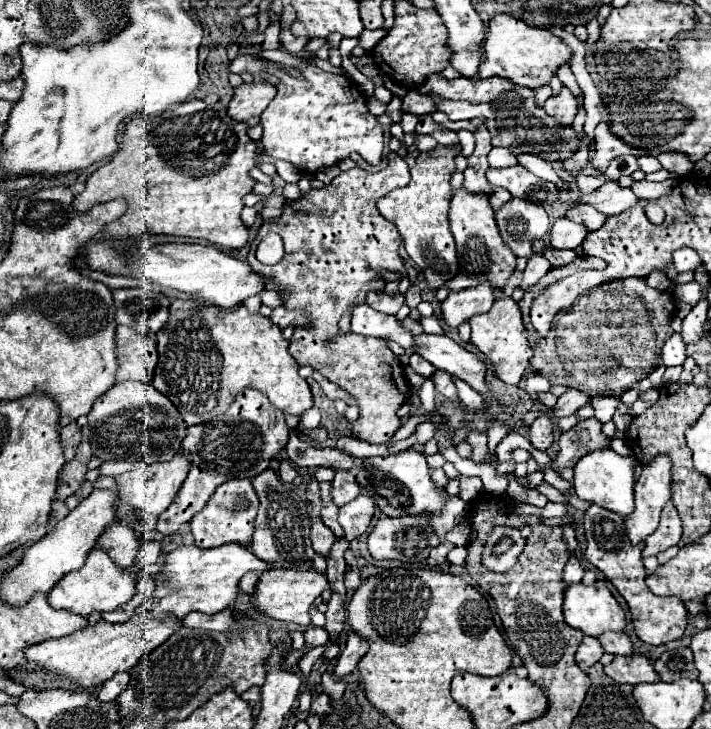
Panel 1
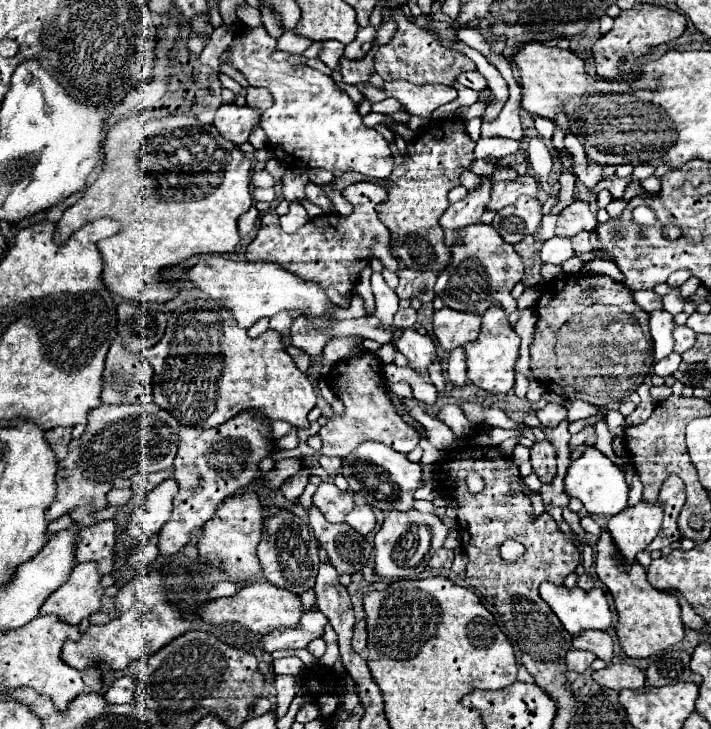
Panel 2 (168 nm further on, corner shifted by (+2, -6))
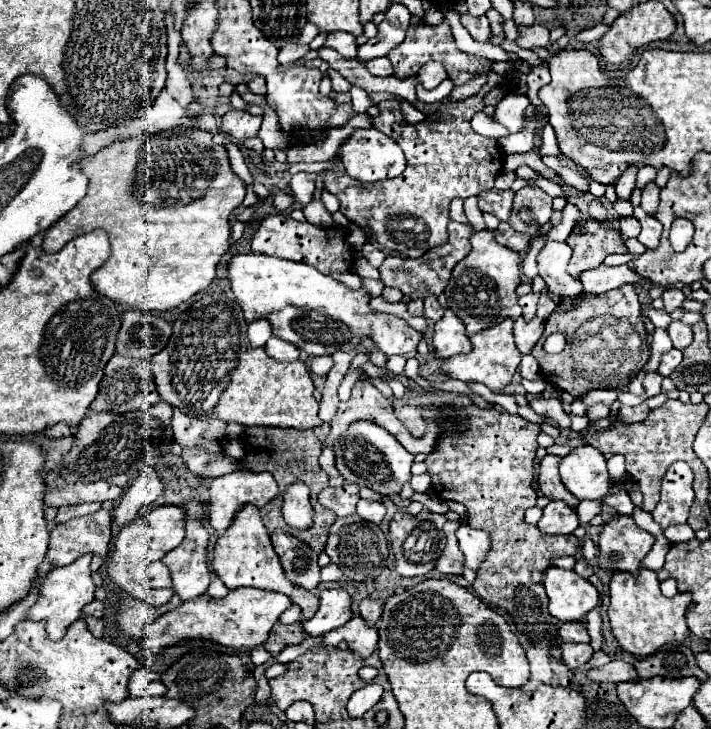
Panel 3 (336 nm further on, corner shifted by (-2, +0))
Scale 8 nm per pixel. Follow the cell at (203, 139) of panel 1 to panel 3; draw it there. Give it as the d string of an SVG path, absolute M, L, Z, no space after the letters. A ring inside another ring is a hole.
M188 126L170 136L158 132L150 138L134 136L118 140L98 154L84 158L80 166L88 178L88 194L50 226L42 244L46 252L58 252L66 242L80 236L80 232L104 228L110 234L112 256L94 274L92 284L110 300L146 312L172 310L208 288L216 276L216 264L230 248L230 214L246 196L246 184L230 168L228 150L212 142L212 132Z

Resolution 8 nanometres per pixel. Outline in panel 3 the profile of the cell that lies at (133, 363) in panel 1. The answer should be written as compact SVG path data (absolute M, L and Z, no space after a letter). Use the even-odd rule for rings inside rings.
M114 354L108 364L106 364L106 374L104 380L100 382L100 392L96 400L92 402L92 410L112 410L112 412L130 412L130 410L142 410L160 400L154 374L150 370L150 362L146 360L134 360L134 358L124 358L120 354Z

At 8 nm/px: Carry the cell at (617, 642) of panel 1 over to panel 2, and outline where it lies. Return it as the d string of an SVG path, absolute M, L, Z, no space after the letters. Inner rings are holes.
M602 630L580 632L578 636L572 638L572 648L576 648L576 650L588 650L588 652L596 654L600 660L604 660L606 664L610 664L612 656L614 656L612 638L610 638L610 634L606 634Z

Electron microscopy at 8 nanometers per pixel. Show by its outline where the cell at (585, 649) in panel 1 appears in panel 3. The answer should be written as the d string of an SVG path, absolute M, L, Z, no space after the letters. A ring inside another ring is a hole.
M564 644L564 646L560 646L560 650L562 650L564 664L568 668L584 666L592 658L592 654L594 654L590 644Z

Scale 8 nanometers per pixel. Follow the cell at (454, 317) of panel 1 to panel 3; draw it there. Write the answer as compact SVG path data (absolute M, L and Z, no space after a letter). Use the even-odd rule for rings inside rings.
M444 310L444 316L434 324L434 354L438 358L450 358L470 350L472 342L464 330L464 322L452 310Z

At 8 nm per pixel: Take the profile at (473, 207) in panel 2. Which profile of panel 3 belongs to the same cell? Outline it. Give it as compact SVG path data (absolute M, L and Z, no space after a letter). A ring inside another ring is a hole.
M450 220L448 224L448 232L450 238L444 246L432 248L430 252L426 252L424 256L412 260L412 258L400 258L400 256L386 256L386 260L380 264L380 280L384 282L384 286L392 286L404 292L404 296L408 300L418 300L418 298L426 298L426 296L438 296L442 294L442 290L446 288L448 280L450 280L450 272L452 268L468 254L470 246L470 236L474 234L472 224L458 224L454 220Z

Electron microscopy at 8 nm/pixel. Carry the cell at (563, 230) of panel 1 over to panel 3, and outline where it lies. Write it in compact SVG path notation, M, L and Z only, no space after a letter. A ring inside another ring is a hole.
M550 240L538 254L538 270L546 288L556 296L574 296L582 292L582 284L566 272L572 248L566 242Z

